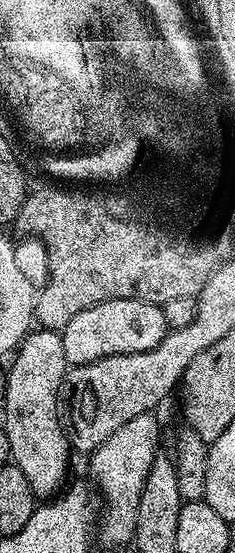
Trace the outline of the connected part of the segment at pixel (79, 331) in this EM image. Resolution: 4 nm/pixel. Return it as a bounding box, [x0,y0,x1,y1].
[61,299,169,367]

